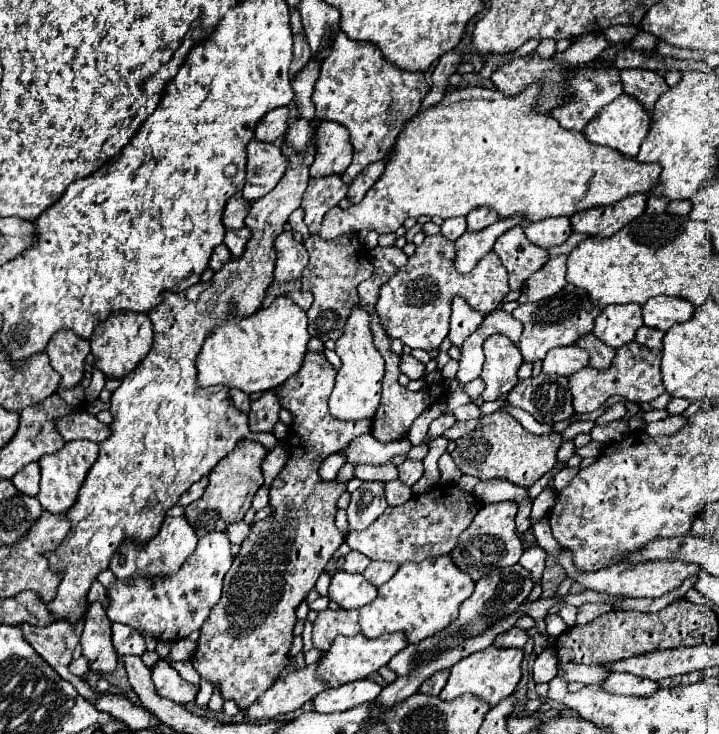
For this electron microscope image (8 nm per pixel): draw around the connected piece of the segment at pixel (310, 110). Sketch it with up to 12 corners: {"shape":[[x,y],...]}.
{"shape":[[319,63],[307,67],[291,81],[299,117],[315,119],[311,101],[319,77]]}

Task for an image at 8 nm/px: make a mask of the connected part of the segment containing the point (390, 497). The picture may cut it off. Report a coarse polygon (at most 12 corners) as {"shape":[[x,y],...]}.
{"shape":[[397,479],[385,485],[389,505],[409,501],[413,491]]}

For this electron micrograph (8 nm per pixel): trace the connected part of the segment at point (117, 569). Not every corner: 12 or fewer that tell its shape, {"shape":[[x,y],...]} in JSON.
{"shape":[[167,517],[157,537],[135,547],[125,541],[109,569],[133,573],[177,573],[197,535],[185,517]]}

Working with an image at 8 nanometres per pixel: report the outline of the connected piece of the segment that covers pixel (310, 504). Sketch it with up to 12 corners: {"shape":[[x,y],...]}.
{"shape":[[335,369],[279,387],[291,457],[191,659],[243,711],[289,665],[295,609],[345,541],[325,457]]}

